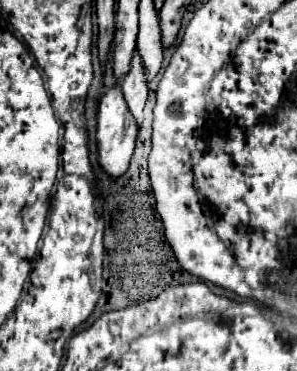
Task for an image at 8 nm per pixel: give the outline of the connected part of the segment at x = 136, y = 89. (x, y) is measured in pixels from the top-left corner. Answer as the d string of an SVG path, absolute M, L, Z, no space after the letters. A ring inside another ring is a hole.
M137 49L133 51L133 61L129 65L129 77L125 77L125 81L121 83L121 89L123 89L125 101L129 105L129 111L133 113L137 123L141 125L143 107L145 107L149 87L145 83L145 65L141 65L141 55L137 53Z

